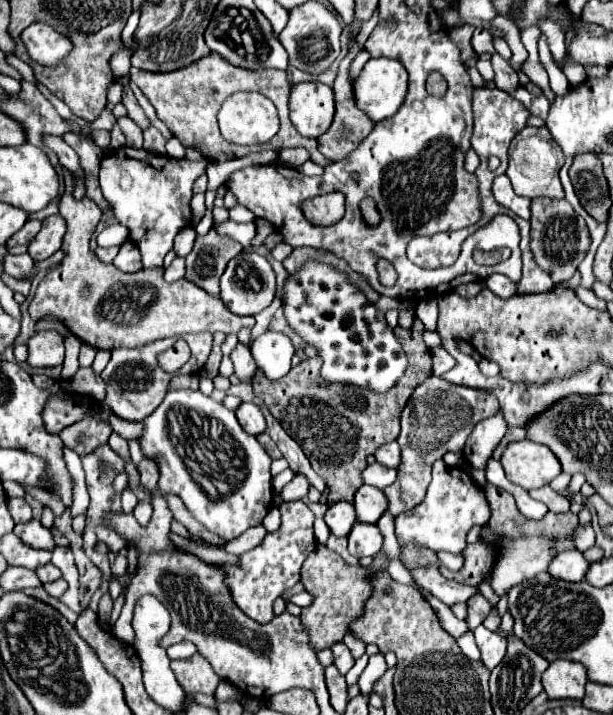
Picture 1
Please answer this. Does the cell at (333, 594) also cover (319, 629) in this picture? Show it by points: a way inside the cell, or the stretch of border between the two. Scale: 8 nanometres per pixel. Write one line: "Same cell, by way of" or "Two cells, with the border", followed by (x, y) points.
Same cell, by way of (315, 609)

